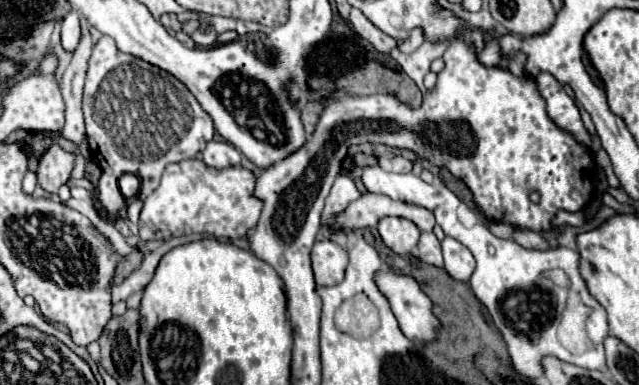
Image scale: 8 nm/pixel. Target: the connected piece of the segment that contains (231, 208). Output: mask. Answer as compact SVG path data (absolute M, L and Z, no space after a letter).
M187 159L167 165L159 187L145 199L139 217L139 235L143 241L159 241L189 233L209 233L225 239L247 239L247 233L257 225L263 201L253 195L253 171L235 165L213 169L199 159Z

